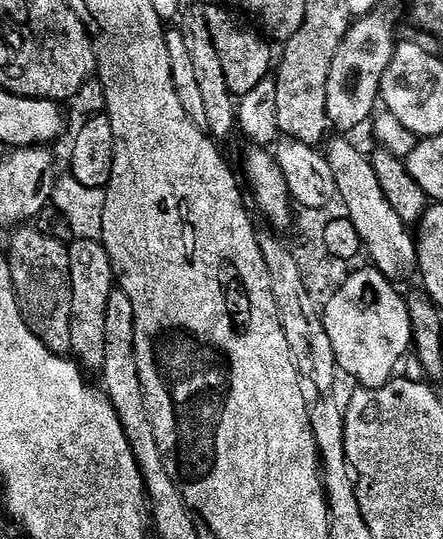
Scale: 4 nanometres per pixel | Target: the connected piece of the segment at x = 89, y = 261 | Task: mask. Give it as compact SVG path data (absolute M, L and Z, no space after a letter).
M83 242L73 252L72 280L73 296L73 352L84 369L102 369L107 363L109 337L109 313L112 311L112 297L117 288L117 273L111 262L111 255L99 242Z

